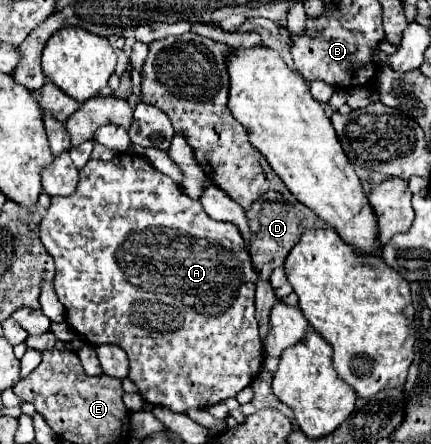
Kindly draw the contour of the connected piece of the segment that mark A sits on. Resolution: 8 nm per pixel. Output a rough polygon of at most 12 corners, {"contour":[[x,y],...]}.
{"contour":[[139,154],[39,236],[65,322],[185,412],[263,370],[257,272]]}

